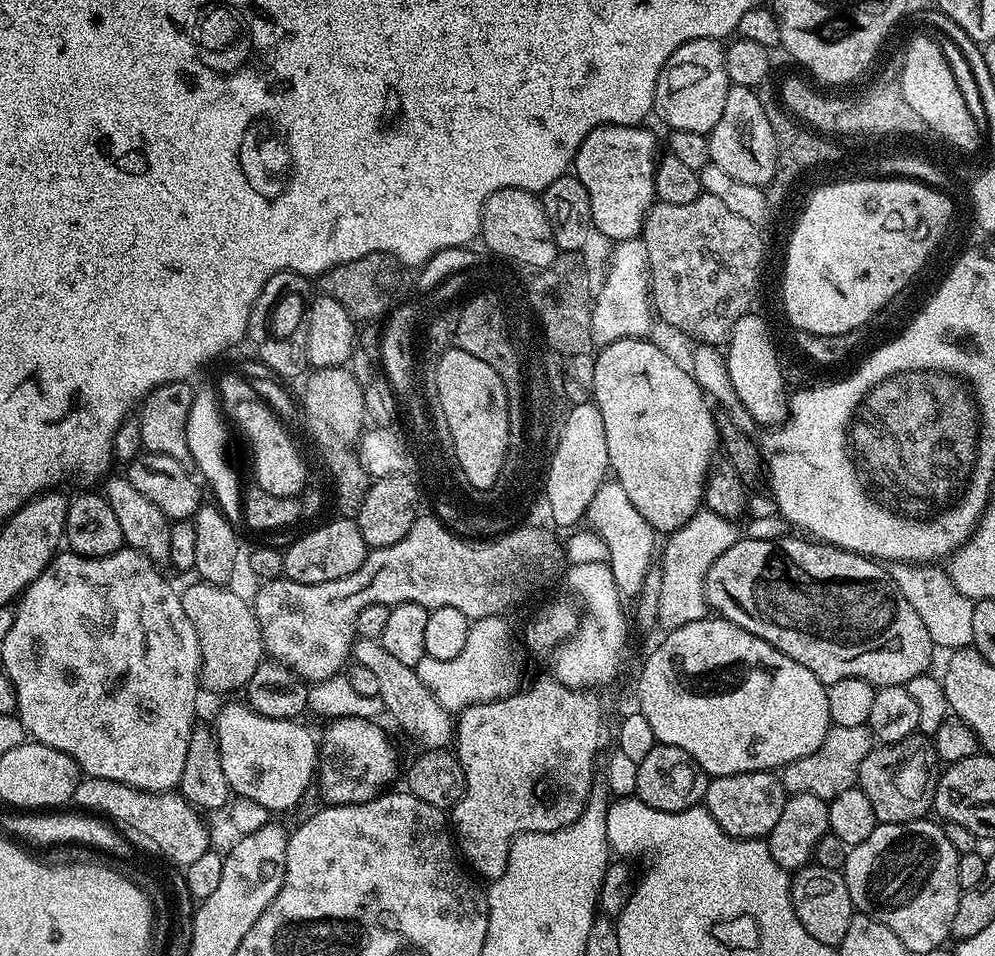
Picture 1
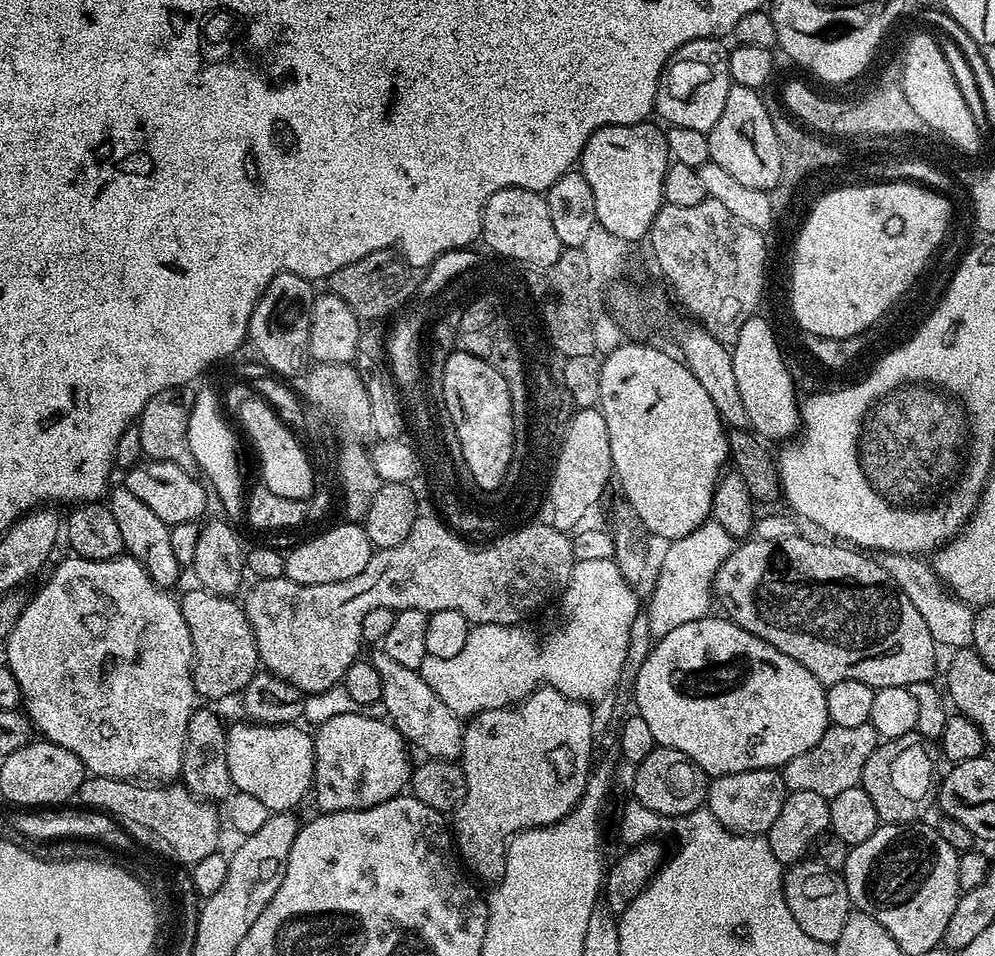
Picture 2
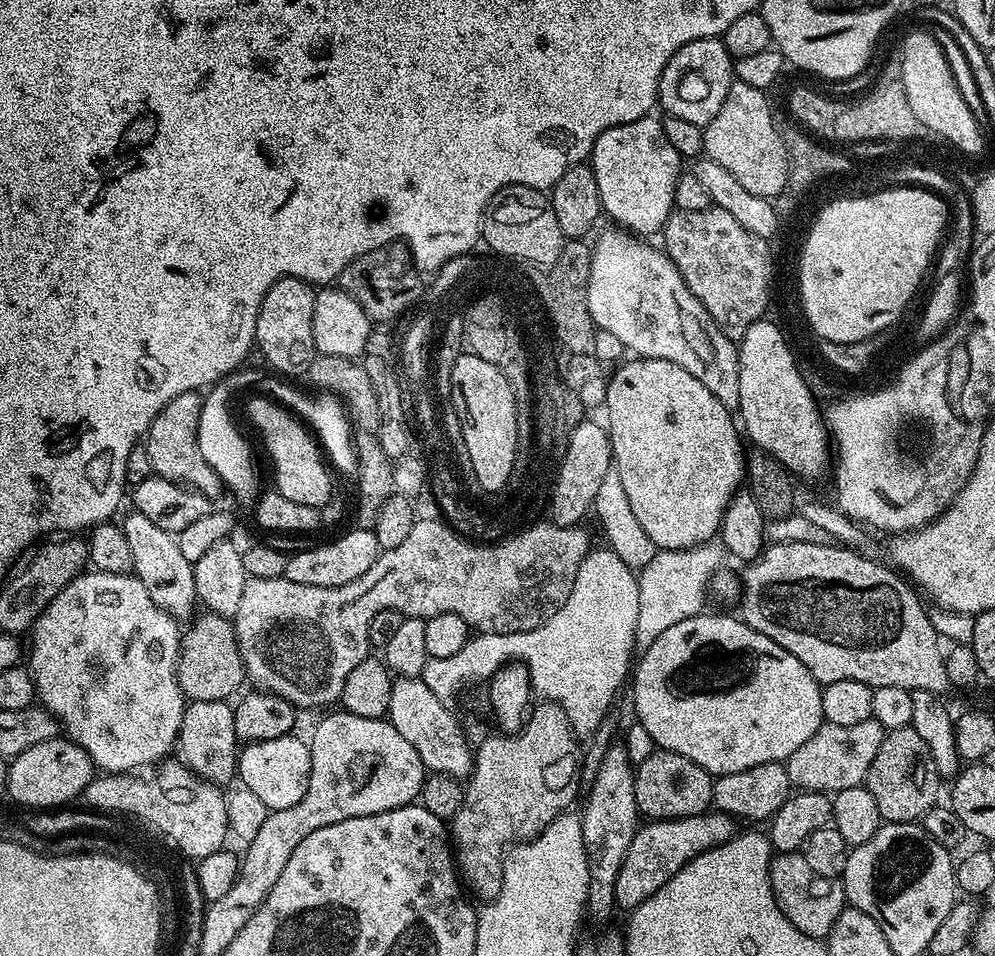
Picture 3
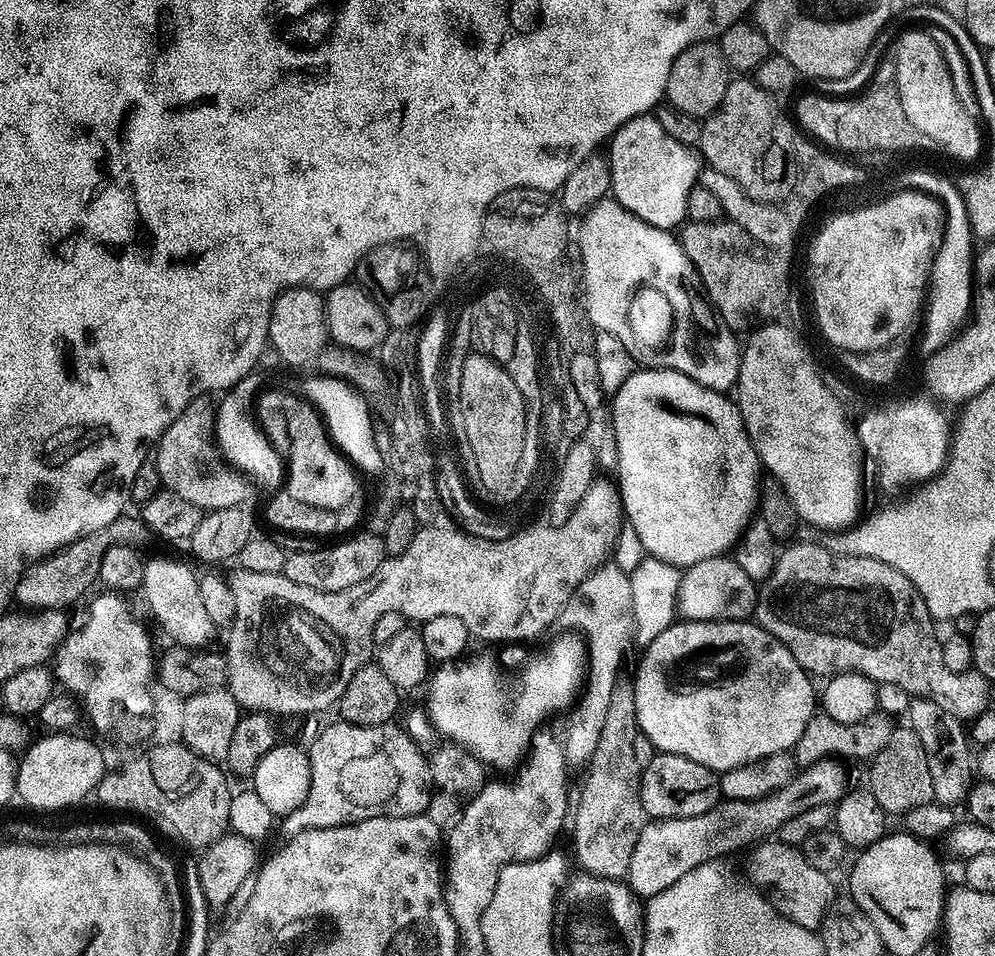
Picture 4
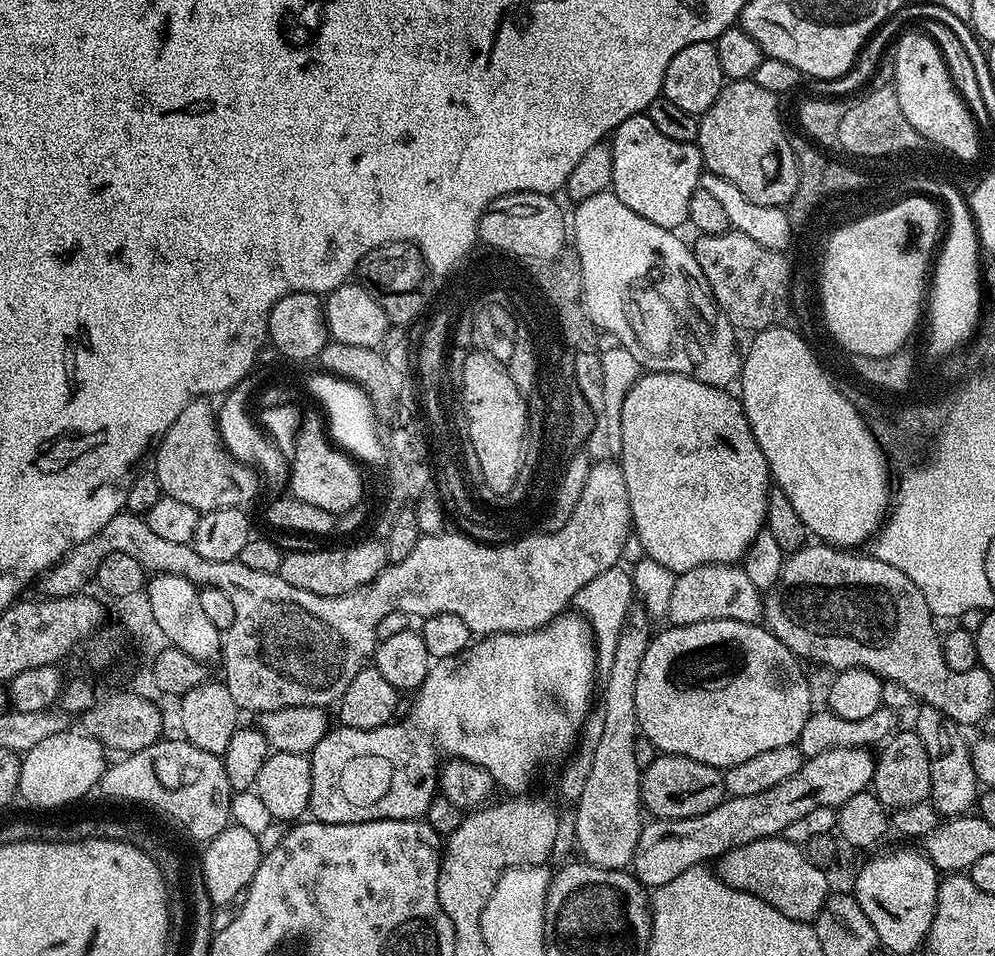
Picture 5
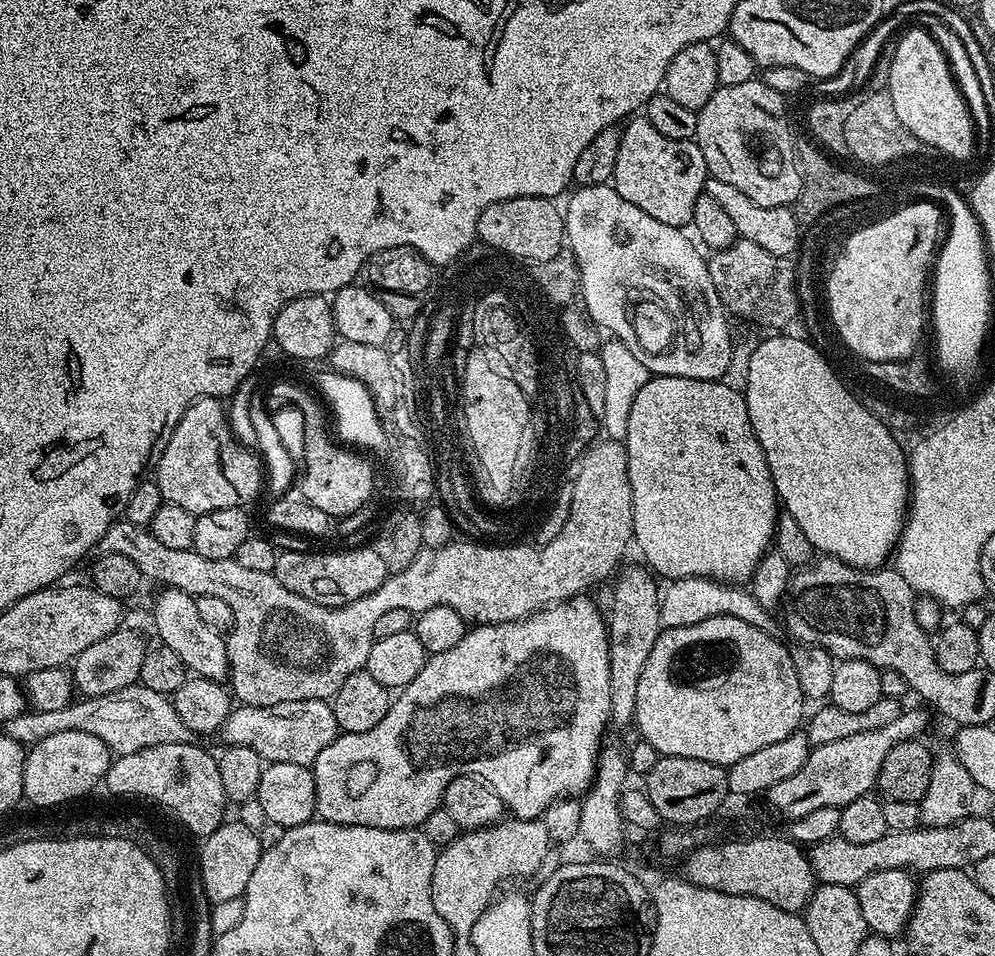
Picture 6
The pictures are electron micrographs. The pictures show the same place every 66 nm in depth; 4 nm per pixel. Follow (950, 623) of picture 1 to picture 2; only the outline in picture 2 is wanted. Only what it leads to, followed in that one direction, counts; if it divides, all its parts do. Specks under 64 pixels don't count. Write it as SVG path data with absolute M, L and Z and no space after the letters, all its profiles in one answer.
M875 551L872 557L876 565L881 566L882 570L890 574L891 580L913 603L918 614L922 615L922 620L926 623L926 628L937 645L948 646L950 650L971 645L974 632L974 610L963 600L952 595L948 586L938 578L925 559L917 555L900 555L890 551Z

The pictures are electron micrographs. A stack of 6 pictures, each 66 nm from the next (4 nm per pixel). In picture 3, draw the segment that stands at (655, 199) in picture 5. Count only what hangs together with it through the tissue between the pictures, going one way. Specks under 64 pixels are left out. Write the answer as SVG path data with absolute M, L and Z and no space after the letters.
M649 114L617 128L608 128L594 142L590 157L603 215L641 238L652 238L648 236L655 232L657 235L672 215L674 190L682 174L682 158L670 146L663 123L654 117Z

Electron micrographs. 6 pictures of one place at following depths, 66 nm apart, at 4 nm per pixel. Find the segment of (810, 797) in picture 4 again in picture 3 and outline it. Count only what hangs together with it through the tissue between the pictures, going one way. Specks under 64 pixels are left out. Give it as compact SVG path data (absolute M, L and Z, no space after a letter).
M709 810L697 816L687 816L681 820L652 820L640 826L634 834L633 841L614 882L616 894L616 908L631 910L640 905L646 898L650 898L682 866L686 866L695 856L710 850L737 835L737 821L719 810Z

